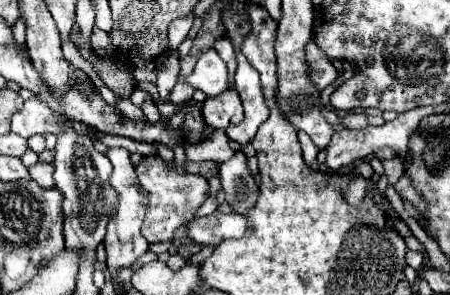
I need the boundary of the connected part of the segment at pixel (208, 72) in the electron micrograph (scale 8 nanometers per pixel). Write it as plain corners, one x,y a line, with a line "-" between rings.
208,50
200,56
196,70
192,72
190,78
186,78
186,82
202,90
206,96
218,96
230,88
226,64
222,62
216,50

